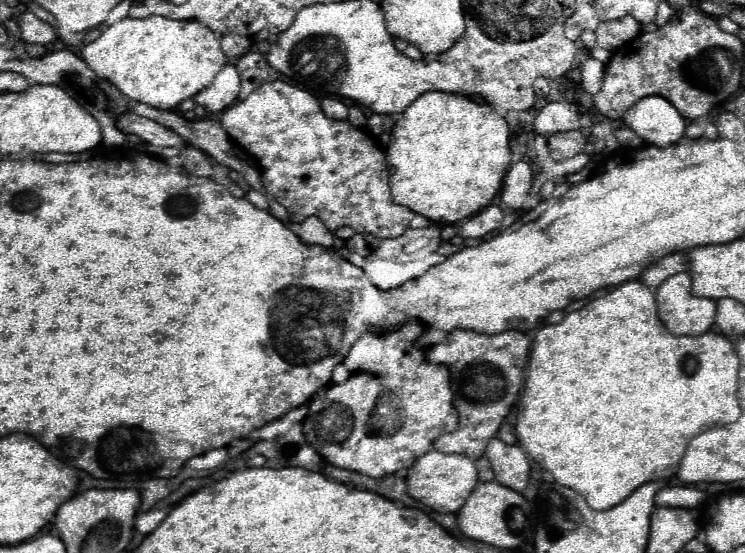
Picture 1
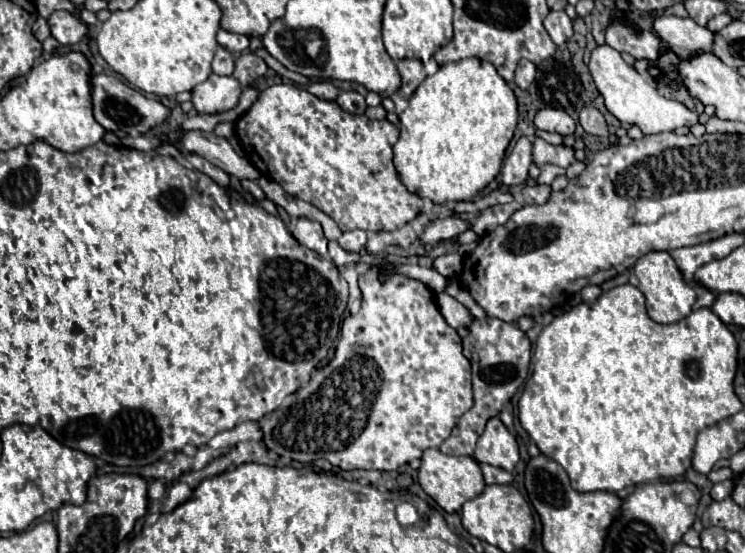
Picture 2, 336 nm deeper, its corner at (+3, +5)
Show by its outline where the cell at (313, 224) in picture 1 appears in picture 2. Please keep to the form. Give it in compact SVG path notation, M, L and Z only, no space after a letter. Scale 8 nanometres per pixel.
M301 217L301 219L297 221L295 229L293 229L293 237L295 237L301 245L305 245L305 247L309 247L311 251L319 253L321 257L327 257L327 239L325 239L323 229L321 229L321 225L319 225L317 221L311 221L311 219Z

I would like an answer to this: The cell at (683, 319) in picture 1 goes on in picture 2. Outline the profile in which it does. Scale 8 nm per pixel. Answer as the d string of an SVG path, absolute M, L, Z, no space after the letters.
M651 251L651 253L643 255L635 263L633 269L635 269L635 275L639 279L639 289L643 291L645 299L647 299L647 313L653 321L657 321L657 323L677 323L677 321L689 317L691 307L697 299L697 293L695 293L693 285L683 279L679 267L675 265L673 257L667 251Z

